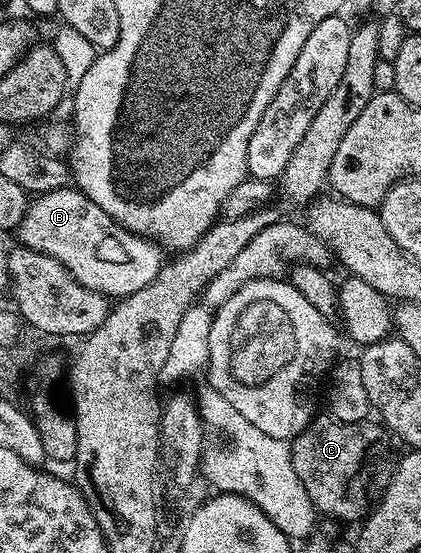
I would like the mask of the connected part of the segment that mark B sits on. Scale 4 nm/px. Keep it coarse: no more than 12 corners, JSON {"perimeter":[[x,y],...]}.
{"perimeter":[[77,187],[37,194],[16,236],[121,299],[164,264]]}

